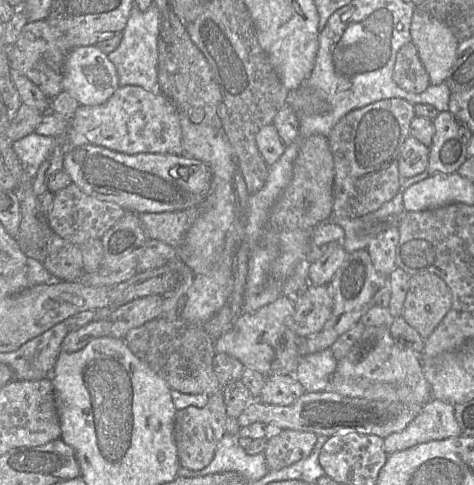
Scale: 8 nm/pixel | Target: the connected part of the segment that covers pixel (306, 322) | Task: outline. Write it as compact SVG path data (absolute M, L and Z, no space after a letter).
M309 285L304 296L294 304L295 313L286 320L297 337L306 338L320 332L329 320L333 297L329 285Z

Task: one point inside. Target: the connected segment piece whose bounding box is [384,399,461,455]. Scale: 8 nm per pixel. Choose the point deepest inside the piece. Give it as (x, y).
(436, 420)

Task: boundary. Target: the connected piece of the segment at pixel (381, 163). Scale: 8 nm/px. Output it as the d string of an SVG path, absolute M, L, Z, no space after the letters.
M401 98L384 99L342 117L327 137L334 160L333 214L338 218L355 219L372 214L393 199L399 191L401 177L398 171L399 156L410 135L410 124L416 116L413 104Z

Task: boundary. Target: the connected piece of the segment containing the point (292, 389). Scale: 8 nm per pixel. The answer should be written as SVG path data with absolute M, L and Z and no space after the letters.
M295 375L267 377L258 400L265 404L289 406L306 393Z

